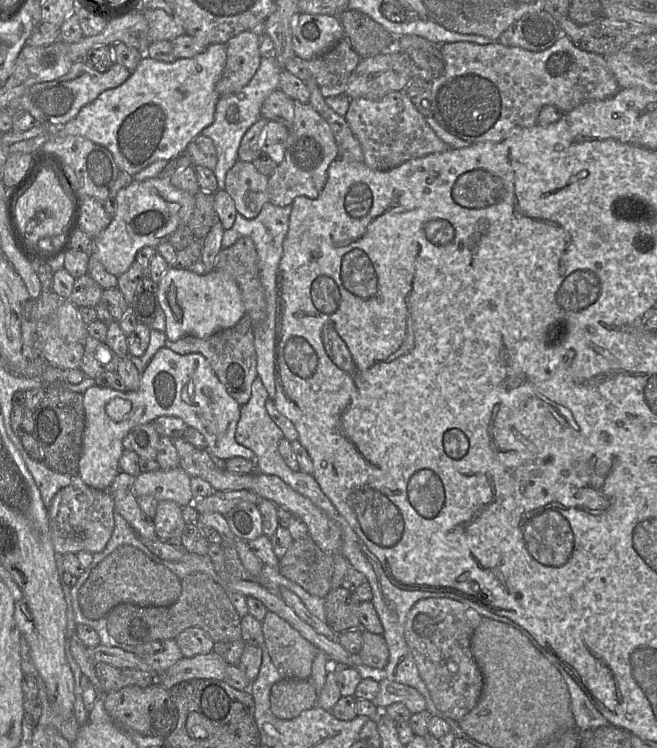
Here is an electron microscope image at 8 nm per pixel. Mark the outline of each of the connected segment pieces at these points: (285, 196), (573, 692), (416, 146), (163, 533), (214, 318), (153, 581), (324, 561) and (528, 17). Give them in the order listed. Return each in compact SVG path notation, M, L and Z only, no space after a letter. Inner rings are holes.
M294 100L294 122L289 129L285 156L268 180L270 203L285 207L299 196L316 199L328 179L330 164L338 158L338 146L326 120L310 105Z
M562 666L558 667L558 671L565 680L570 693L576 729L585 731L609 724L604 715L593 705L586 693Z
M404 91L390 92L379 100L350 99L345 119L361 145L364 164L373 170L391 170L408 160L453 149L435 134Z
M171 500L159 501L153 521L160 540L175 547L182 547L182 533L186 523L180 505Z
M169 267L158 283L158 301L166 318L165 334L171 341L184 336L209 337L233 327L246 314L234 278L217 270L197 275L188 269Z
M121 545L91 571L79 590L79 605L87 618L98 620L106 618L115 606L122 603L147 607L171 606L178 600L181 590L181 579L166 566L154 562L134 546Z
M307 535L292 542L279 560L278 571L309 594L325 598L331 590L334 555L321 550Z
M542 9L522 16L500 35L498 41L505 46L539 52L550 48L562 34L559 23Z

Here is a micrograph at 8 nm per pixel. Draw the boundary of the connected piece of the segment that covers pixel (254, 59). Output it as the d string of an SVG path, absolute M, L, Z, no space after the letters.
M247 30L225 44L226 64L216 85L220 97L239 93L259 69L261 35L257 30Z

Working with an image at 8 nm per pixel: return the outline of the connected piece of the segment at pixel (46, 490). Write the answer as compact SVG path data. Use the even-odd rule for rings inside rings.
M5 417L5 422L7 426L5 430L7 430L8 437L11 438L15 447L21 453L28 470L41 492L44 505L49 508L55 494L71 483L72 476L56 472L48 468L44 463L33 460L25 451L21 439L14 433L11 427L11 417Z

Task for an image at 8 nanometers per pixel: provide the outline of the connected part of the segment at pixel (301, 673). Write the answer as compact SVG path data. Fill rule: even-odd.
M268 611L262 621L268 654L284 679L307 680L318 649L287 621Z

